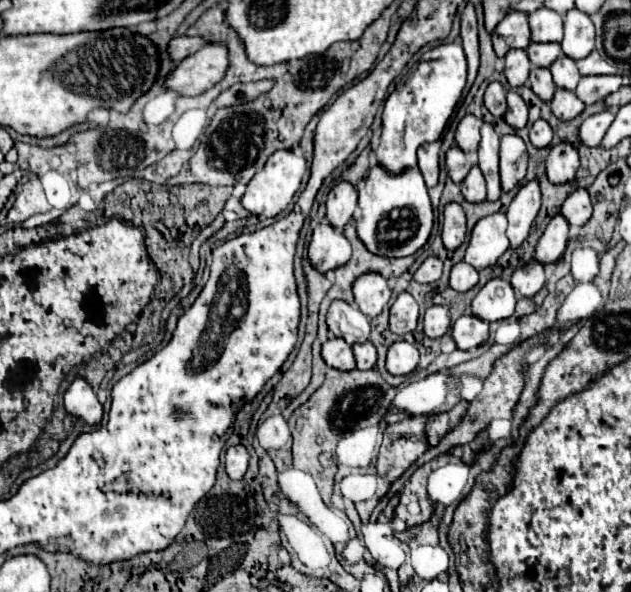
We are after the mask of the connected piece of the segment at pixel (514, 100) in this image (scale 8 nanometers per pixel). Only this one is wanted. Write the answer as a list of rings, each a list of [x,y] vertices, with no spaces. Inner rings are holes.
[[[507,91],[507,111],[505,111],[505,121],[511,127],[525,127],[527,125],[527,105],[523,97],[517,91]]]

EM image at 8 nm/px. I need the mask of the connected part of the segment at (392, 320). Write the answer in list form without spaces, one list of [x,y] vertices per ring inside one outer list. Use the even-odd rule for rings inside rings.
[[[401,293],[397,301],[391,305],[391,317],[389,317],[389,327],[395,335],[405,335],[409,331],[415,331],[417,317],[419,317],[419,305],[413,299],[411,293]]]

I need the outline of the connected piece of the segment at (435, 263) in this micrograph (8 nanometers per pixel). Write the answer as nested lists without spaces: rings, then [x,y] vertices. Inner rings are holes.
[[[427,257],[421,263],[421,267],[415,271],[413,279],[419,283],[433,283],[441,277],[441,269],[443,269],[443,263],[439,261],[439,257]]]

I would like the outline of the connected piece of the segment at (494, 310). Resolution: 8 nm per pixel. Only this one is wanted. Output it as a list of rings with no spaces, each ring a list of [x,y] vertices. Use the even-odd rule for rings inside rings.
[[[489,279],[477,297],[471,303],[471,313],[483,317],[483,321],[499,321],[507,319],[515,311],[515,291],[509,281],[505,279]]]

